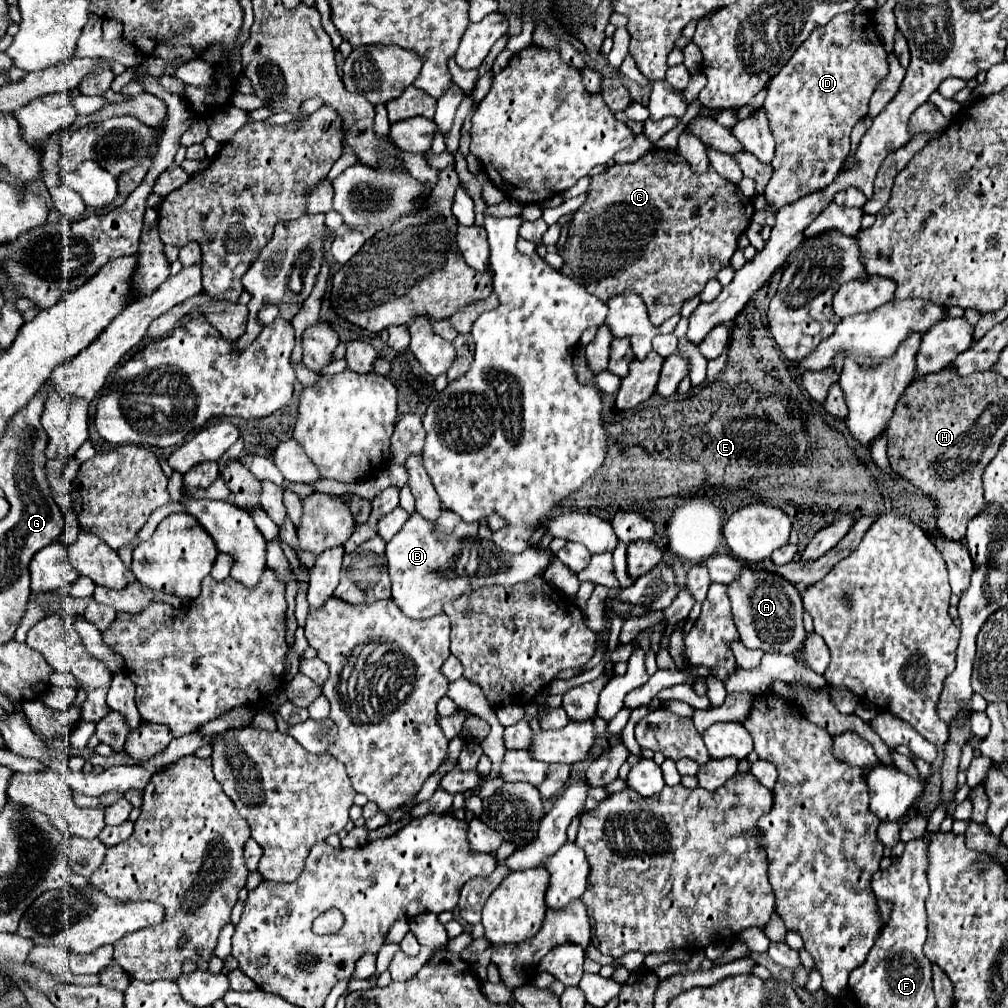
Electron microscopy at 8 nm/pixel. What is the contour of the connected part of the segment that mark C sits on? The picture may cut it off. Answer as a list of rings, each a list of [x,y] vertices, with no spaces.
[[[651,150],[631,164],[615,164],[605,172],[591,176],[585,204],[575,212],[569,238],[563,246],[561,274],[585,286],[589,294],[607,300],[623,290],[631,290],[643,298],[653,326],[661,326],[673,314],[679,314],[685,300],[701,294],[709,278],[725,268],[737,250],[739,236],[753,218],[753,202],[713,168],[705,174],[691,170],[689,162],[671,150]]]

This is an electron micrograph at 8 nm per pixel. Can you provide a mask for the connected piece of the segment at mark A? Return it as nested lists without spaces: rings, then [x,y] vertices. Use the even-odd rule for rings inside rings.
[[[743,570],[735,582],[729,584],[729,598],[733,606],[733,620],[741,642],[751,650],[793,654],[805,642],[803,602],[797,588],[783,576],[763,570]]]

